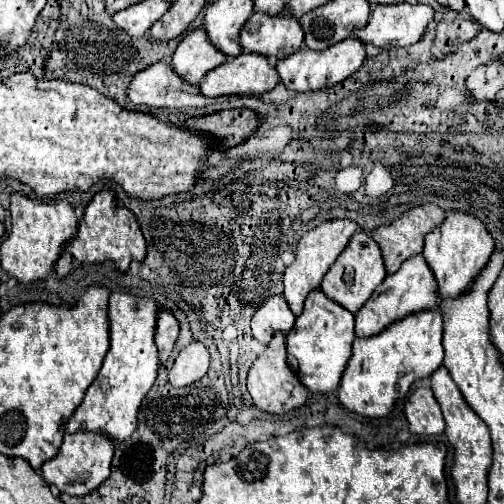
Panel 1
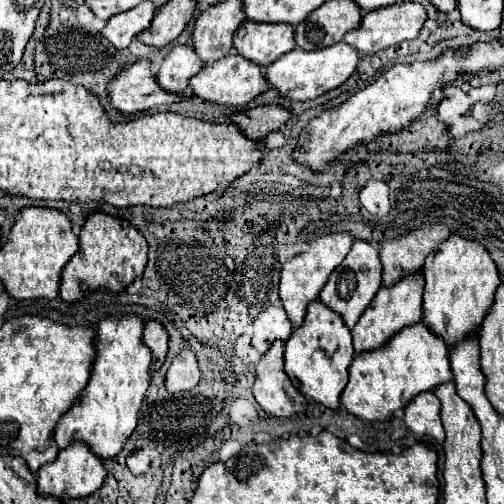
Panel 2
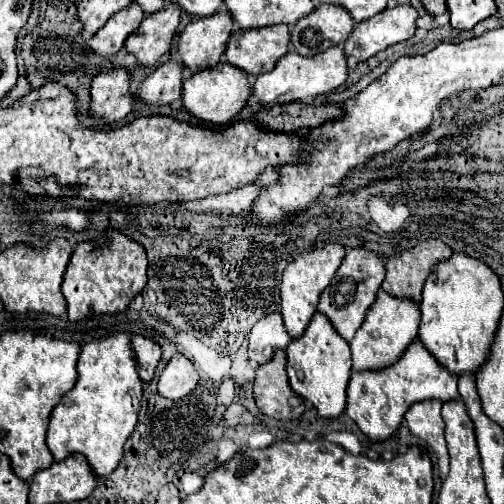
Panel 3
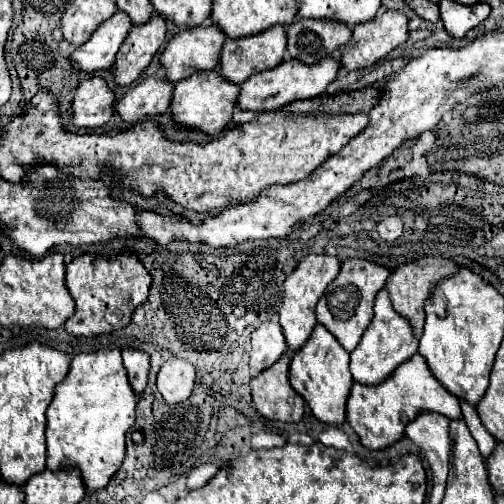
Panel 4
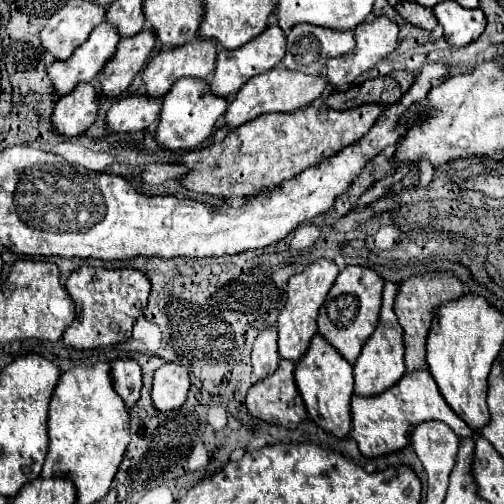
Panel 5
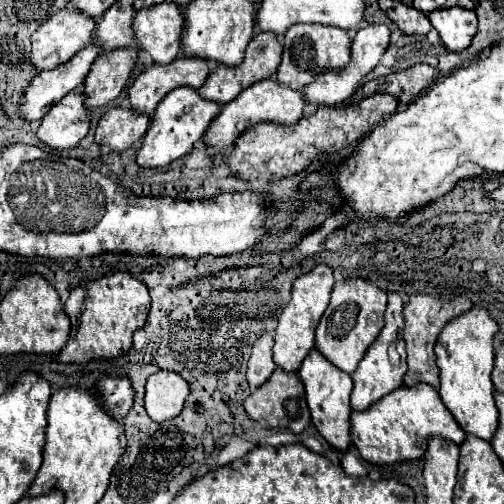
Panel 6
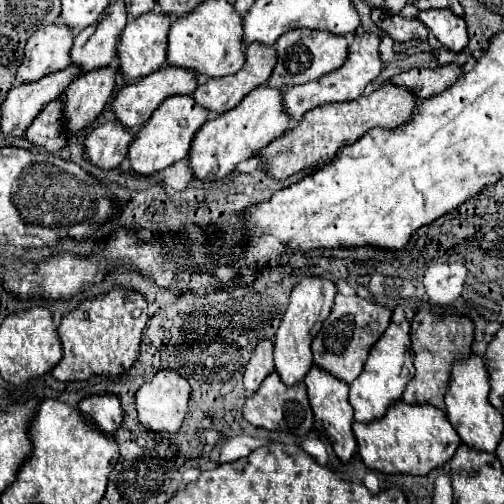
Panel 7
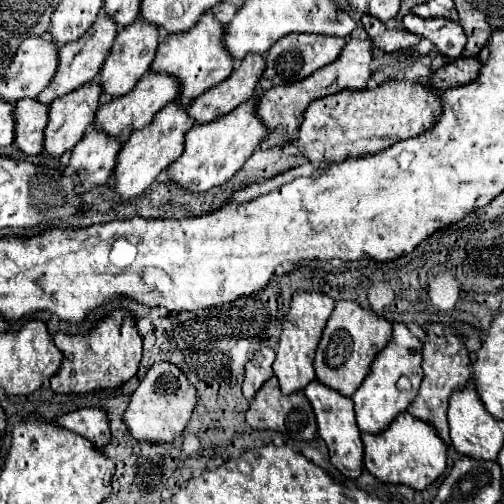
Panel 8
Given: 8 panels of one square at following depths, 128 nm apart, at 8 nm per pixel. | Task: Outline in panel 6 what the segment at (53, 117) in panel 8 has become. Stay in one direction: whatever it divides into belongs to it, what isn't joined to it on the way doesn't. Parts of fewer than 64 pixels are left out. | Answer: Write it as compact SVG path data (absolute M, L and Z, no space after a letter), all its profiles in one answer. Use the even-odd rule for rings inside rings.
M136 46L116 48L116 52L106 52L104 56L98 56L84 82L86 106L92 110L118 98L132 76L136 60Z

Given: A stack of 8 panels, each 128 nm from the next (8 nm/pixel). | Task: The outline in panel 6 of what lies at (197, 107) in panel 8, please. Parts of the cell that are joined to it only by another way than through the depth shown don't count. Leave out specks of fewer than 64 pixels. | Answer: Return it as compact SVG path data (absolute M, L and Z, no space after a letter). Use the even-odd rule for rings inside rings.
M258 32L250 40L250 44L244 52L244 62L238 68L224 68L224 64L218 64L198 92L206 100L216 100L218 104L228 104L242 90L246 90L250 84L254 84L258 80L264 80L264 78L272 78L276 74L278 64L280 64L280 56L282 56L282 44L280 44L278 36L274 32Z

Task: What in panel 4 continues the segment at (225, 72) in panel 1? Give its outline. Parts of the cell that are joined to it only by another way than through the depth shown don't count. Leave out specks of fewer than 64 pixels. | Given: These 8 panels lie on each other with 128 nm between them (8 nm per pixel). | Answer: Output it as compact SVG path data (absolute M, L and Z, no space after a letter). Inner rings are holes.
M216 70L196 72L190 78L184 78L174 84L174 96L170 104L172 116L178 124L196 128L208 136L216 136L232 122L232 110L236 106L238 94L240 94L240 86L224 80Z

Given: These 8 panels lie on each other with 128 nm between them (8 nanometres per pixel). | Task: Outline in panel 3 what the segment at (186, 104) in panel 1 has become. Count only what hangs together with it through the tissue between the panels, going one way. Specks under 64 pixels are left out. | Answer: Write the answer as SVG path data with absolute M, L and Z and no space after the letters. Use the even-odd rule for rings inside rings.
M114 68L102 72L92 80L92 116L108 118L110 122L118 122L126 118L134 106L136 98L130 94L130 74L124 68Z

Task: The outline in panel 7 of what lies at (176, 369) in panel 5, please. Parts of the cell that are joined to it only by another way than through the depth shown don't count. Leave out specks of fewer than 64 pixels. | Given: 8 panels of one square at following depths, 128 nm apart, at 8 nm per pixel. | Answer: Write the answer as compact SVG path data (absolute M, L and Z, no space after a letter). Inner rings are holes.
M160 370L150 382L146 382L136 392L138 420L142 422L144 428L154 432L178 432L188 410L188 398L190 398L190 384L174 370Z

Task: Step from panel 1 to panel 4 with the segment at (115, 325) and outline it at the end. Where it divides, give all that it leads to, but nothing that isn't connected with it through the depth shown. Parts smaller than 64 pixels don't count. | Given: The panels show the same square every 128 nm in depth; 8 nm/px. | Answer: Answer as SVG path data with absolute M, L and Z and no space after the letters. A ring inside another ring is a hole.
M106 348L106 350L96 350L96 352L74 356L68 378L56 386L54 400L48 406L46 418L48 418L48 426L46 426L48 468L50 470L80 468L88 490L104 488L110 482L112 474L120 468L120 458L124 458L126 432L130 430L136 418L136 394L128 382L128 374L122 364L120 348Z

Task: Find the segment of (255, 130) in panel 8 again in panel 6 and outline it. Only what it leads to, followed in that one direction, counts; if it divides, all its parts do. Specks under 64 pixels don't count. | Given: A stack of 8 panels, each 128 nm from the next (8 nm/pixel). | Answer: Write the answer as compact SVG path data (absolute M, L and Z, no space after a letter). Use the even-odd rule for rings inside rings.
M266 78L260 82L254 82L244 92L240 92L232 102L222 106L220 114L212 120L208 132L206 132L206 146L214 152L228 152L234 146L234 140L248 130L252 124L260 122L276 122L276 124L296 124L302 118L302 110L306 106L302 90L284 88L282 84L276 84L276 80Z

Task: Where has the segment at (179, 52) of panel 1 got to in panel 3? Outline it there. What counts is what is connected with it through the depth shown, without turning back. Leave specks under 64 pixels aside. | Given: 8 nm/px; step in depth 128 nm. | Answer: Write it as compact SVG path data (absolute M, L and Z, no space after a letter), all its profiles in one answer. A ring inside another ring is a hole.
M168 60L148 74L142 86L136 90L136 98L144 104L172 104L182 96L182 72L180 60Z

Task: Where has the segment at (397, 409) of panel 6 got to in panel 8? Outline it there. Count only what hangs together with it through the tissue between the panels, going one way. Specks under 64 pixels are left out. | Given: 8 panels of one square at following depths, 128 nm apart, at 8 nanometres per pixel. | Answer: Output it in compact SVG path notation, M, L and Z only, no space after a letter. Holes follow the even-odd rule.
M402 412L392 424L380 434L362 434L364 442L364 468L382 482L408 484L416 490L424 490L432 484L446 468L448 444L436 436L436 428L416 420L416 416Z

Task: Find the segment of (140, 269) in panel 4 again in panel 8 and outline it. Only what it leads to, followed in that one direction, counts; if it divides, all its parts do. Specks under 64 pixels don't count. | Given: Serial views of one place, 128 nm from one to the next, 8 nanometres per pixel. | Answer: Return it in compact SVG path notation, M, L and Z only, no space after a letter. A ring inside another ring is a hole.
M128 310L108 312L86 334L72 334L70 336L70 334L58 332L58 334L54 334L54 344L64 354L64 360L62 360L58 374L50 378L50 386L52 386L54 392L64 392L64 394L68 394L68 392L92 392L92 390L98 390L98 388L118 388L124 382L128 382L132 376L136 376L138 362L142 358L142 336L136 330L134 314L128 312Z

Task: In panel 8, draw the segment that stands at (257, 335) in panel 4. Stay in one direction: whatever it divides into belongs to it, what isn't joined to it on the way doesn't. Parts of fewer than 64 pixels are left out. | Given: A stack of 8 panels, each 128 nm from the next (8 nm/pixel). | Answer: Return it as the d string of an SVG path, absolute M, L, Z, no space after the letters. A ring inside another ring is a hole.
M270 346L254 352L252 360L246 362L246 374L244 374L244 384L242 384L242 392L246 400L252 400L254 394L260 390L260 386L274 376L272 372L272 362L274 362L274 350Z

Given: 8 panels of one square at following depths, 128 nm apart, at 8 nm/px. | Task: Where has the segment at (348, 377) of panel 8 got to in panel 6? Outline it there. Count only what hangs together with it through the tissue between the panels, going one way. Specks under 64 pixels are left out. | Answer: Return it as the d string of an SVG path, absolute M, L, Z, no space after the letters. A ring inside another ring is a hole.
M364 278L336 282L332 288L330 304L316 328L316 350L320 350L334 366L344 370L346 374L352 374L358 362L362 360L364 352L384 326L384 310L386 310L386 292L374 286L372 282ZM370 314L376 314L378 320L370 322L368 320Z

